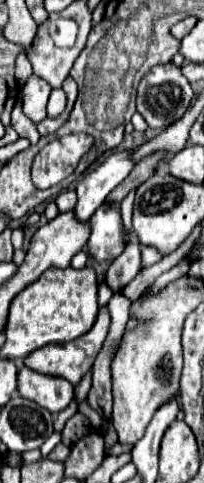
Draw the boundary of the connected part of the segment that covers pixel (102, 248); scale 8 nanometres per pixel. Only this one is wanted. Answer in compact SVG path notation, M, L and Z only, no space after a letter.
M101 204L97 212L91 216L91 238L87 242L87 250L97 262L115 260L123 248L123 222L121 222L121 210L115 204Z

